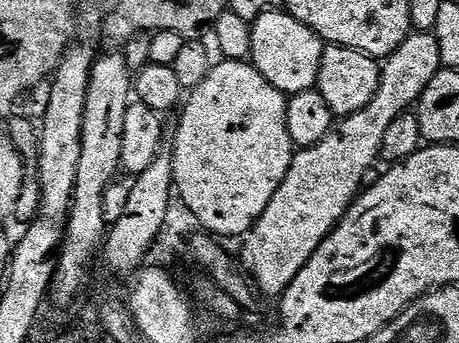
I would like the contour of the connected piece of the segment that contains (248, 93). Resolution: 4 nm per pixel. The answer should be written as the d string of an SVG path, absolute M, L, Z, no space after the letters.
M237 59L216 62L205 81L186 96L181 107L183 116L175 131L175 147L170 148L171 174L178 198L179 195L183 198L204 232L215 237L246 236L261 213L265 213L269 201L273 201L273 193L285 181L285 173L289 173L293 154L287 128L287 101L288 96L273 89L254 65Z

